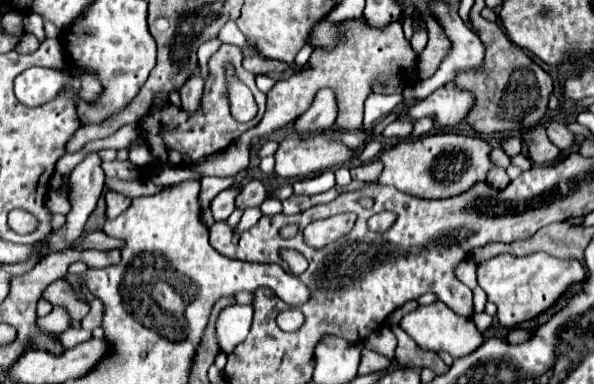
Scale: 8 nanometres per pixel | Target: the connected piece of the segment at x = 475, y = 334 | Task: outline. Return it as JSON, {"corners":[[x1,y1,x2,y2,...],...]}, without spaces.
{"corners":[[433,302,429,306,419,306,417,310,409,312,403,316,403,320,399,322,399,326,415,340,415,344,421,350,429,350,429,352,447,352,453,358,463,358,473,354,483,342,483,334,477,330,477,326,473,324,471,318,465,316,457,316,451,308,443,306,441,302]]}

